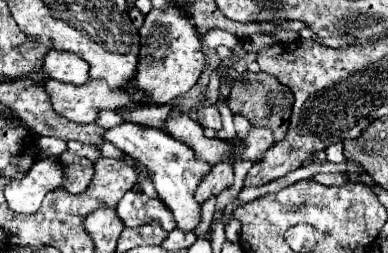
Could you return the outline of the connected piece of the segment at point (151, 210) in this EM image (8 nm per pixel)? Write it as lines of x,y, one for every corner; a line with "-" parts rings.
128,190
124,194
124,198
118,202
116,212
130,228
138,228
152,220
158,220
162,224
162,228
168,232
176,228
174,220
172,220
172,212
168,212
168,206
164,204
164,200
160,200
158,196
150,198
144,192

